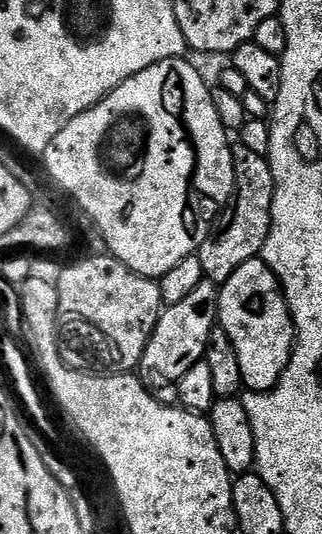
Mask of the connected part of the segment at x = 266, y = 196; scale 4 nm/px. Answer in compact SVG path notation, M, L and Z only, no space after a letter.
M241 144L235 145L233 151L234 189L236 191L232 199L234 215L222 231L219 229L213 236L206 238L197 252L200 268L204 268L206 273L205 281L215 284L228 281L242 264L261 255L272 224L274 177L269 157L252 152L252 148Z

